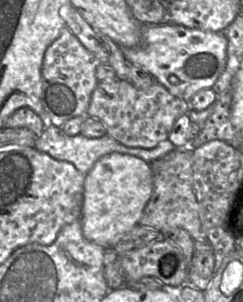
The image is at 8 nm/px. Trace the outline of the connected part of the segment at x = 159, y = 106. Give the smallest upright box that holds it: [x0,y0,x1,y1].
[86,80,189,149]

